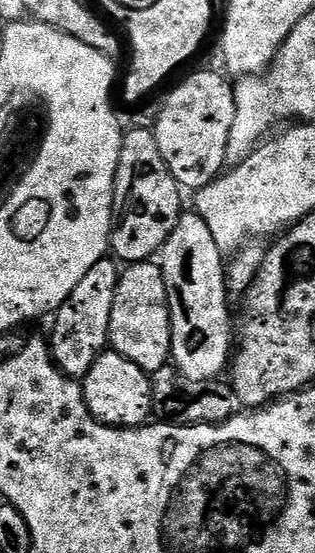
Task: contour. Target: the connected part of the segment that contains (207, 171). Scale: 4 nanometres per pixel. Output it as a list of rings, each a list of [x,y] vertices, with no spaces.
[[[198,71],[188,76],[167,97],[158,120],[152,124],[164,165],[168,165],[179,187],[191,192],[207,187],[213,179],[223,174],[227,166],[226,146],[228,133],[232,133],[232,121],[236,117],[236,101],[231,80],[222,75],[214,71]]]

